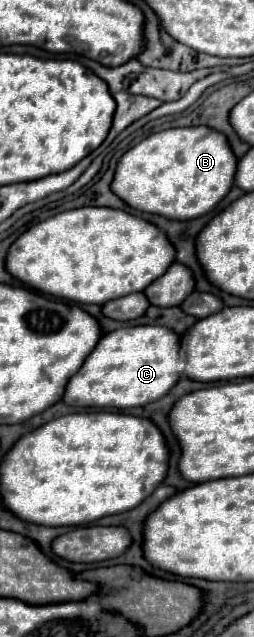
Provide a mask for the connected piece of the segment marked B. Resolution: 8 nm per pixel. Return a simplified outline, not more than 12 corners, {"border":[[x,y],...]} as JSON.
{"border":[[209,126],[123,154],[111,188],[135,210],[193,220],[231,192],[237,156]]}

